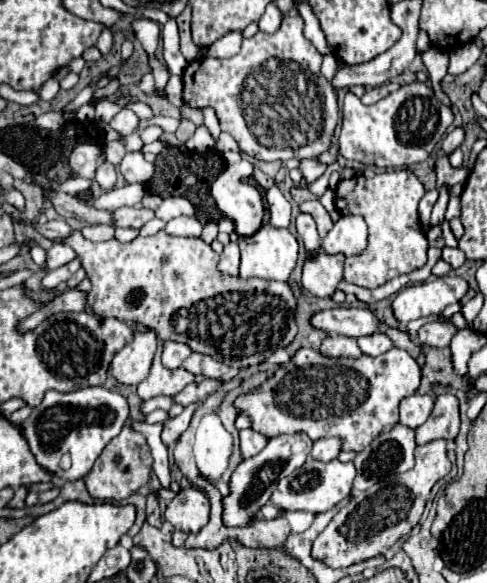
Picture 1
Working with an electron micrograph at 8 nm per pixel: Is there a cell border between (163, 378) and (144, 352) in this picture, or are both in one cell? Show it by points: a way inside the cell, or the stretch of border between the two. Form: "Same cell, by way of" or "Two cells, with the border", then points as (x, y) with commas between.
Two cells, with the border (137, 387), (137, 385), (140, 384), (142, 380), (145, 380), (148, 377), (154, 356), (156, 355), (156, 351), (158, 348), (159, 337)

